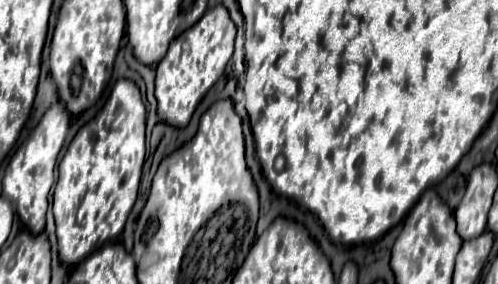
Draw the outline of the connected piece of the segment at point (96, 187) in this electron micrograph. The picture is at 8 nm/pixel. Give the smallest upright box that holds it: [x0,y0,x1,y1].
[53,80,145,264]

